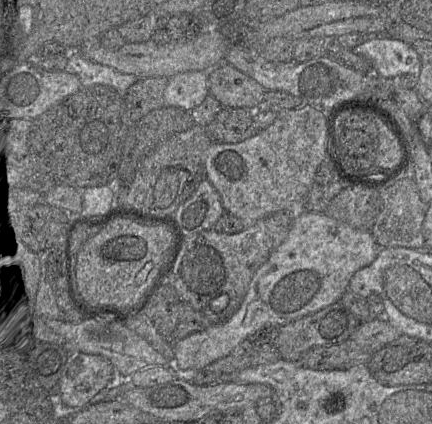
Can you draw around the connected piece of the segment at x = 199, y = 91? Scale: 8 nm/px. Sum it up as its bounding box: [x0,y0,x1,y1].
[164,71,210,112]

